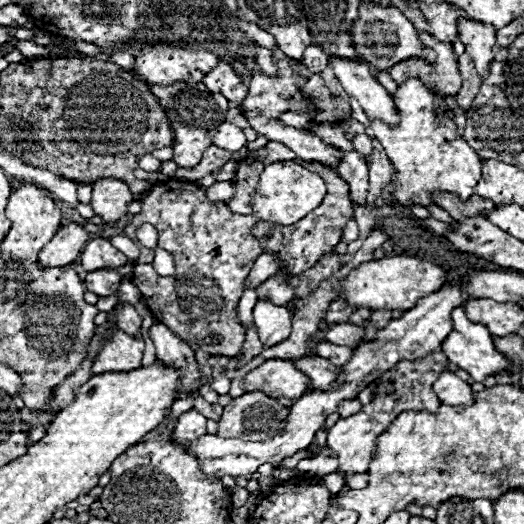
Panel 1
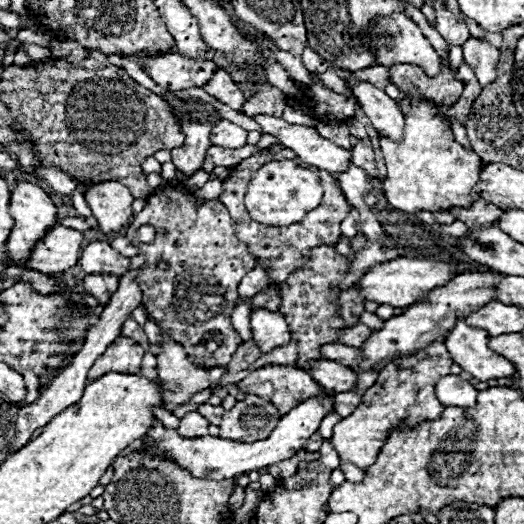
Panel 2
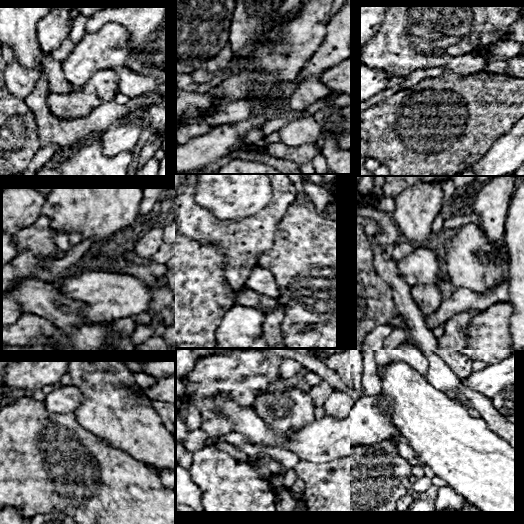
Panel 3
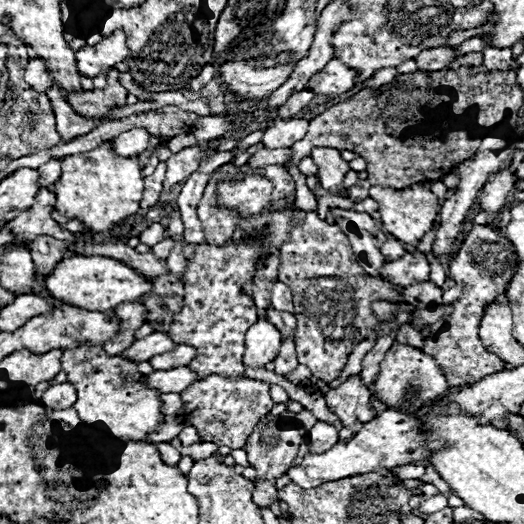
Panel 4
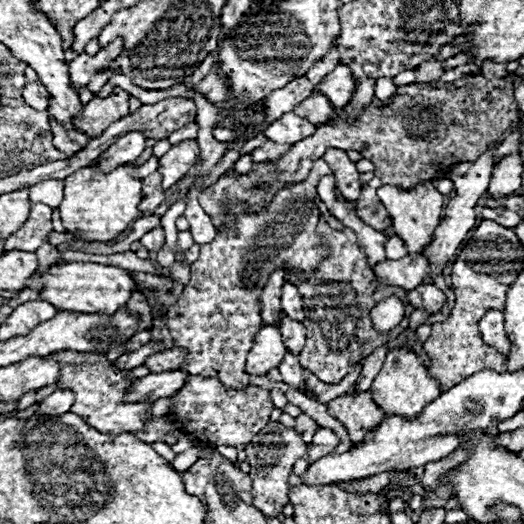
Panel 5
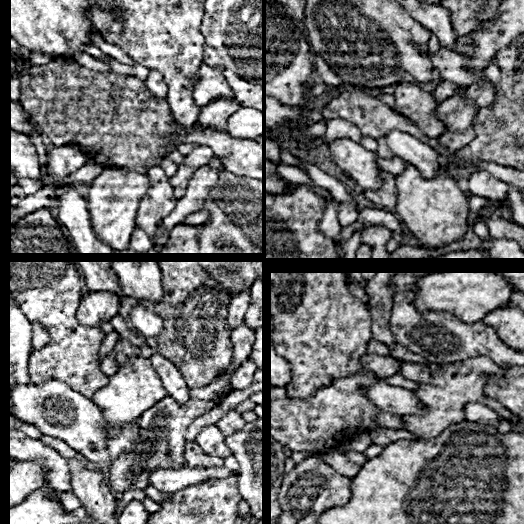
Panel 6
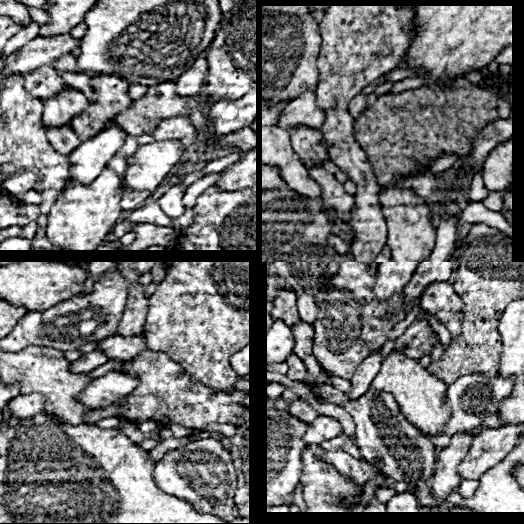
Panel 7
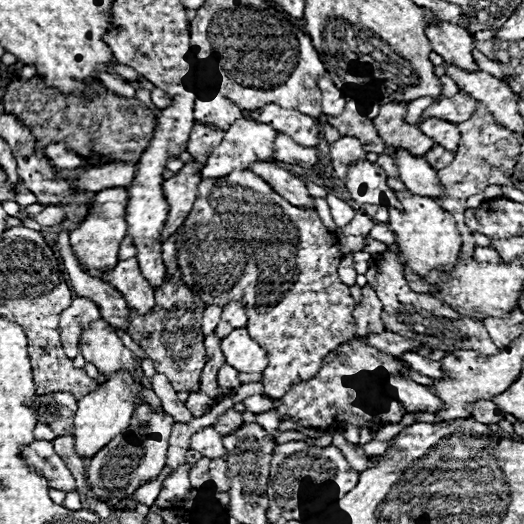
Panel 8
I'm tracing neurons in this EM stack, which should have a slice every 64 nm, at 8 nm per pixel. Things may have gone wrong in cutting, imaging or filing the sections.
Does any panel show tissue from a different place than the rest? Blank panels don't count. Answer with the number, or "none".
none

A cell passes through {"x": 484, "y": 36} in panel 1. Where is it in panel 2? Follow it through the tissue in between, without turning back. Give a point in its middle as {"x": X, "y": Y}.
{"x": 483, "y": 58}

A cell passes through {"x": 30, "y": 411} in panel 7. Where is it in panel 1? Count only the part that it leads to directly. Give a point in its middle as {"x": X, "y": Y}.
{"x": 449, "y": 391}

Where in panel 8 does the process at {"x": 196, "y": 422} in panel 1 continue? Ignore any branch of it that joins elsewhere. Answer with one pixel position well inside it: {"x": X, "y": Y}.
{"x": 208, "y": 443}

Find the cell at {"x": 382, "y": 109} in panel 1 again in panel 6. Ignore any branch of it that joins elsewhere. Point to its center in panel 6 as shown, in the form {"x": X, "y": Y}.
{"x": 417, "y": 154}

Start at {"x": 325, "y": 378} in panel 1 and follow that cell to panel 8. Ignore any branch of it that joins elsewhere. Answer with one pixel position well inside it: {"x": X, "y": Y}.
{"x": 415, "y": 398}

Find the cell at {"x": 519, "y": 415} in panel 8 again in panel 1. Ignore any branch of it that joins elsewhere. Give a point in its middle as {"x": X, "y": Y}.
{"x": 469, "y": 346}

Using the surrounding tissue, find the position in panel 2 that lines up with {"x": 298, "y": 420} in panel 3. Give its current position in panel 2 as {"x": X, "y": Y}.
{"x": 234, "y": 440}

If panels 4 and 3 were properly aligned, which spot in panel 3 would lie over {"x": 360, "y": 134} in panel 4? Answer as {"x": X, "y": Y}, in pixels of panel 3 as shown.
{"x": 380, "y": 143}

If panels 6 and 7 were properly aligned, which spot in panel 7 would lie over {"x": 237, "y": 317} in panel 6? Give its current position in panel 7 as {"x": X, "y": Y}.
{"x": 303, "y": 308}

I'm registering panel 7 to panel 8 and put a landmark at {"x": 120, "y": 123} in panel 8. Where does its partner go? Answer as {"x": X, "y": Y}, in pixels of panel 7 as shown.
{"x": 388, "y": 132}

